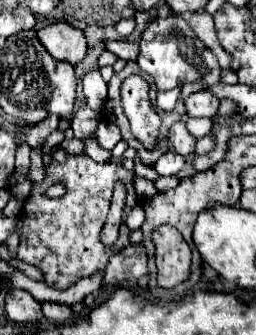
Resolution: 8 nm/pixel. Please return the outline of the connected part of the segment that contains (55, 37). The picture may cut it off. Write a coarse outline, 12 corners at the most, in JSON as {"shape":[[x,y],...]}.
{"shape":[[71,24],[35,34],[55,60],[77,64],[87,52],[85,34]]}

